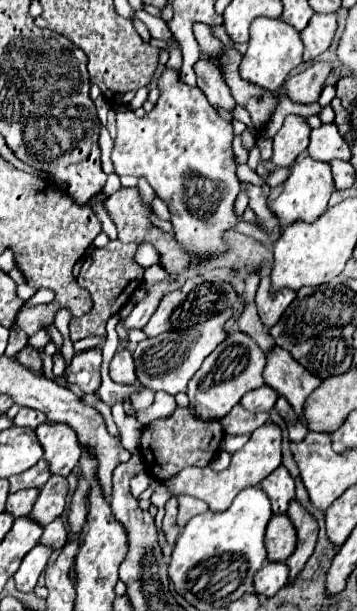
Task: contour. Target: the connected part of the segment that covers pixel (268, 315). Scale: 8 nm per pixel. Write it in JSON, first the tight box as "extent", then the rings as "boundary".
{"extent":[256,276,296,328],"boundary":[[[264,276],[264,278],[260,280],[258,292],[256,292],[256,306],[258,306],[258,314],[260,314],[262,324],[264,324],[266,328],[274,326],[294,298],[296,298],[296,292],[292,292],[292,290],[280,290],[280,292],[272,298],[272,296],[270,296],[270,278]]]}

